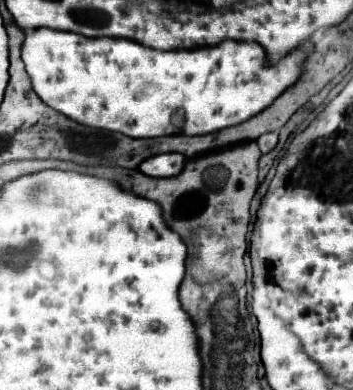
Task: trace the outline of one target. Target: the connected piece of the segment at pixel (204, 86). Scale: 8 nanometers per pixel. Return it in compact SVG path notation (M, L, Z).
M35 29L25 33L23 45L23 61L33 89L49 107L81 125L117 131L133 139L181 133L201 135L247 121L261 113L281 89L293 85L297 65L301 65L301 53L305 53L303 47L285 57L285 61L273 65L273 69L265 69L265 53L261 53L261 47L237 45L237 41L225 41L225 45L217 45L217 49L197 49L197 53L161 53L129 39L89 39L69 31Z

